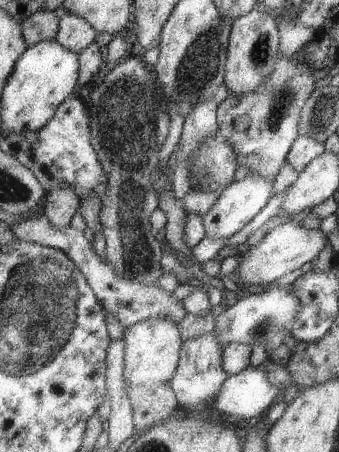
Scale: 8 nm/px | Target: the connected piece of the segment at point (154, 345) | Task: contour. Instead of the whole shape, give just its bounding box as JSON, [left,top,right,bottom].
[124,319,184,386]

